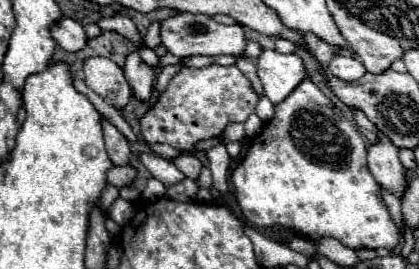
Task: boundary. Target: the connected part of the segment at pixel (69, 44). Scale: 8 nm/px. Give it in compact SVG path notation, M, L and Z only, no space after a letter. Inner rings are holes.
M60 18L58 22L54 22L50 28L50 34L52 34L54 42L68 52L78 52L88 42L84 28L72 18Z

